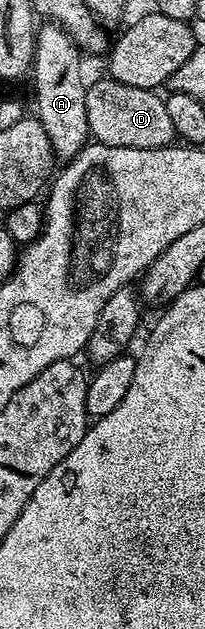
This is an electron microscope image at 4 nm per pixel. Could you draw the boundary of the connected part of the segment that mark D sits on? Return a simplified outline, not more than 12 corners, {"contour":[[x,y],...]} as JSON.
{"contour":[[102,77],[87,87],[90,138],[166,147],[176,138],[154,90]]}

